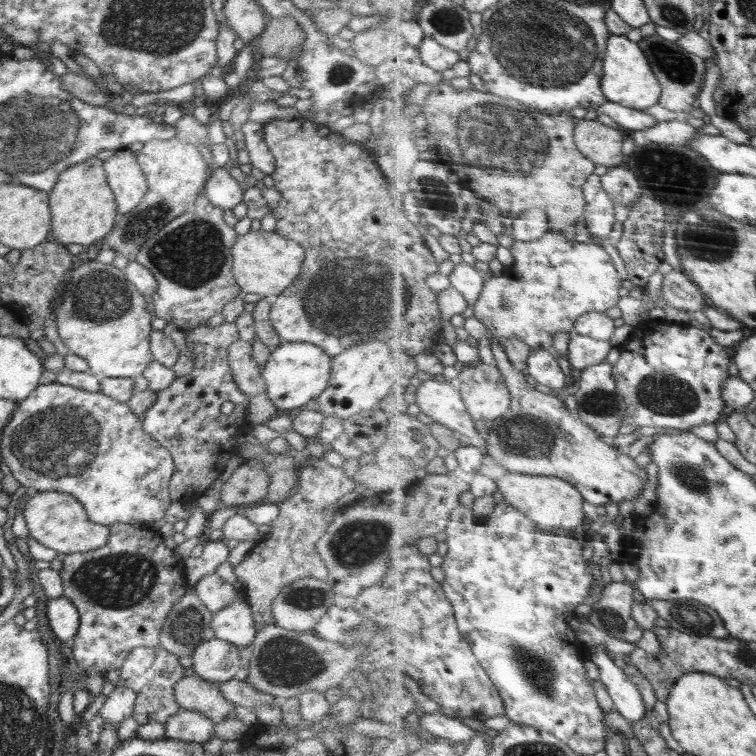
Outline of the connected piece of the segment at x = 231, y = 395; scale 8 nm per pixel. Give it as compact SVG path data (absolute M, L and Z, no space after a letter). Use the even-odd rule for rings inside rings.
M224 322L215 327L204 324L184 331L186 346L190 348L195 358L192 370L189 375L176 377L167 389L157 392L156 402L154 406L150 406L141 424L146 434L154 438L154 441L172 456L175 470L169 485L169 494L173 501L182 501L186 504L196 501L219 480L219 473L226 466L226 462L238 454L239 449L235 445L238 435L245 435L253 427L246 419L249 398L237 387L229 367L229 346L239 339L235 323ZM224 402L234 403L234 411L222 414L220 408Z

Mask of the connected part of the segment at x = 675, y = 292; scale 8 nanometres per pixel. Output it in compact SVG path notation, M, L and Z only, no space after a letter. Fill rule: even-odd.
M672 270L664 276L661 298L676 309L688 312L704 310L712 304L709 296L700 288L693 276L685 271Z

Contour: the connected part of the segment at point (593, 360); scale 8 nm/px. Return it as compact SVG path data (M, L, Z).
M572 333L569 360L576 374L580 374L585 368L606 361L612 347L614 346L609 340L598 340L582 333Z

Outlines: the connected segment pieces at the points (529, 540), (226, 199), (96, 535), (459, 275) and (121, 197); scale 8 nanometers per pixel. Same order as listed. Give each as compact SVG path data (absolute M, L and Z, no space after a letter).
M505 500L498 504L496 510L488 517L477 516L473 508L460 505L453 512L446 533L448 534L449 553L444 557L442 563L446 576L443 586L450 602L456 604L455 608L458 610L456 614L458 614L458 624L462 626L462 634L466 634L468 642L474 646L473 650L475 655L478 656L478 660L482 662L482 666L486 668L488 674L500 689L500 694L505 700L507 708L506 715L512 720L513 724L520 723L521 725L536 727L558 735L558 738L569 743L575 751L582 755L593 755L596 752L606 750L610 736L616 731L604 723L606 713L604 713L598 698L596 698L594 679L590 678L586 671L586 660L592 658L594 648L582 642L569 623L569 618L576 616L576 608L590 597L590 593L594 590L594 581L596 581L594 569L590 565L592 561L584 558L584 543L580 533L572 538L572 536L560 536L560 532L558 532L558 542L544 542L546 540L544 529L540 530L540 525L536 524L533 518L518 510L512 502L506 502Z
M212 166L211 175L203 186L206 198L222 210L231 210L240 204L243 187L224 167Z
M32 492L23 506L23 515L29 534L42 546L55 550L62 555L86 553L106 546L110 536L109 526L92 522L77 498L70 494L50 492Z
M462 262L454 267L449 277L453 282L453 286L469 300L469 304L475 306L487 283L485 273L475 268L474 264Z
M128 149L116 151L103 161L103 169L115 194L119 215L134 212L148 190L147 177L143 175L134 152Z

